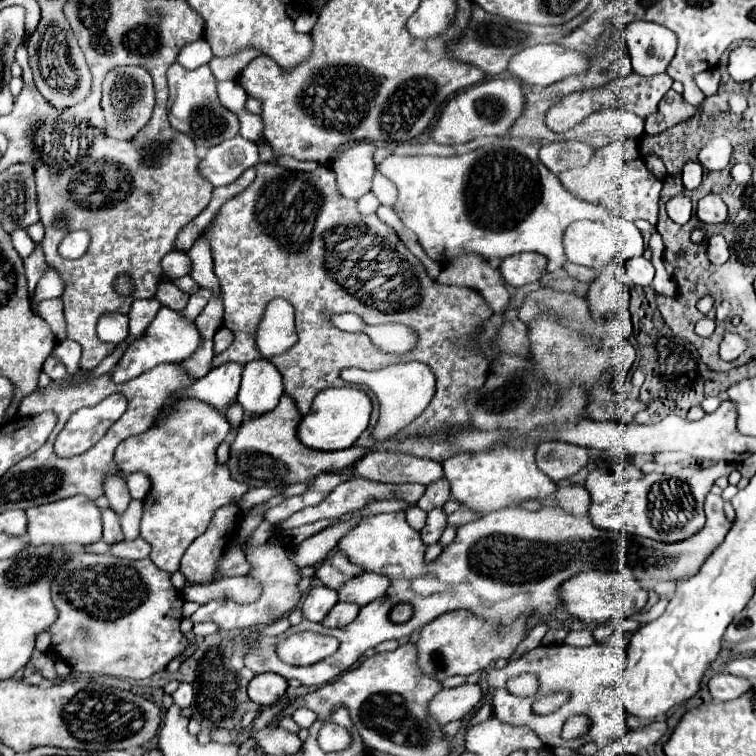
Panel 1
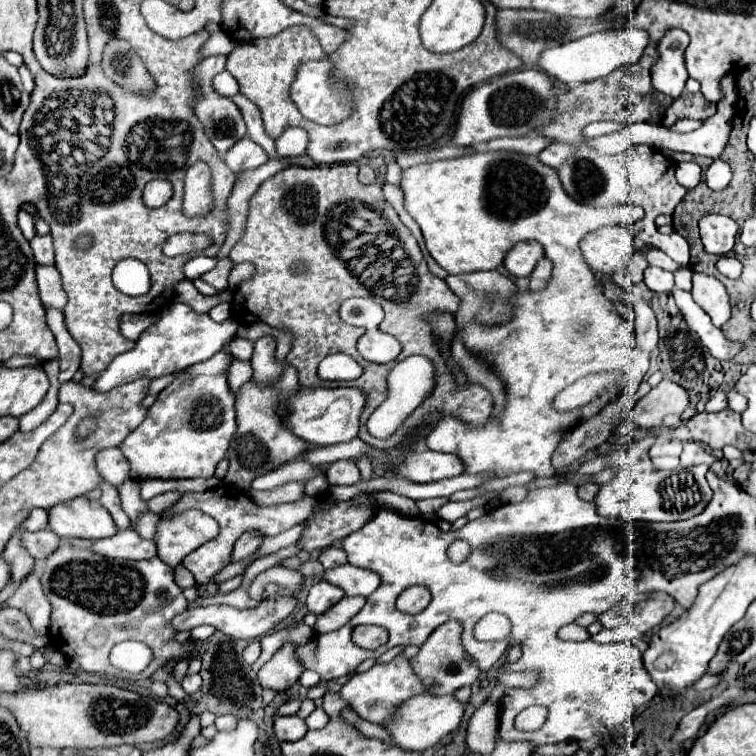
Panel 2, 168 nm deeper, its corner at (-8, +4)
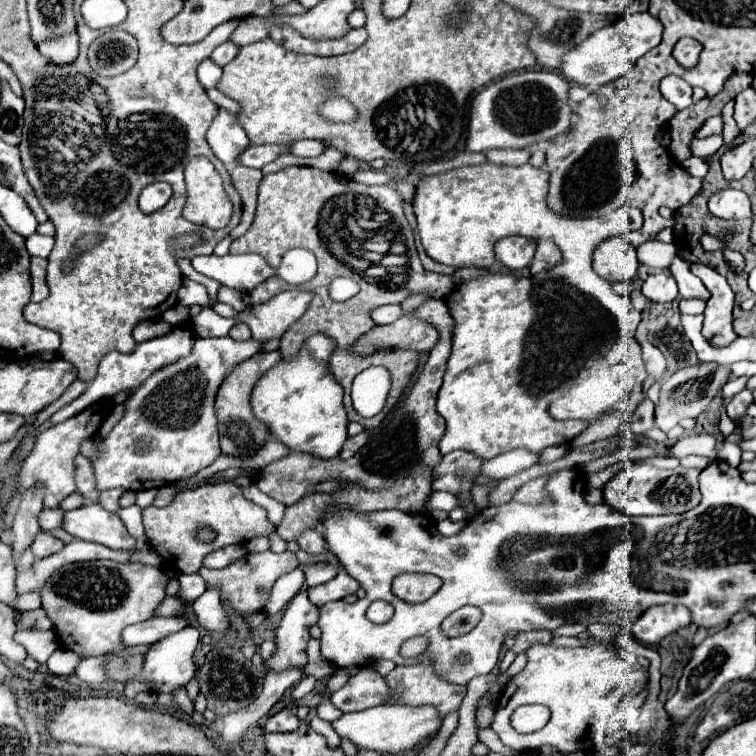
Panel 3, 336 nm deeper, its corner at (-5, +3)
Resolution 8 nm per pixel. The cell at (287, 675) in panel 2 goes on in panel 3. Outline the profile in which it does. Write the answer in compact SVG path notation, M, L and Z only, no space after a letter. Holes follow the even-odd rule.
M301 590L287 606L281 624L277 628L277 652L267 660L273 672L281 672L289 666L303 668L307 664L305 646L311 640L309 628L319 620L319 608L307 598L307 590Z

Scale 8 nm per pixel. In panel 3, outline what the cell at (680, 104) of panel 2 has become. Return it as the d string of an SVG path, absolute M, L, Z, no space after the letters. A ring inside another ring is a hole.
M735 74L735 88L727 86L725 90L721 90L717 96L713 98L705 98L705 102L699 102L687 110L681 110L673 116L673 120L669 122L669 130L671 130L671 144L669 150L673 154L673 158L677 162L683 162L687 158L691 158L689 146L695 138L695 132L703 126L703 122L711 116L721 114L723 106L727 102L733 100L735 94L739 94L741 90L751 86L751 74Z

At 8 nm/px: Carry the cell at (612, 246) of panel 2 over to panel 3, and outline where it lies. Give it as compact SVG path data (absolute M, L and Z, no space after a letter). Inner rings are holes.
M615 236L601 242L593 254L593 270L607 282L633 282L637 276L639 260L635 246L625 238Z

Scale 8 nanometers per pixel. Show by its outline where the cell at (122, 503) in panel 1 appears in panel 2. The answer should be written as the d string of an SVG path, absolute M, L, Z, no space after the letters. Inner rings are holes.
M102 449L96 457L96 467L102 479L116 489L128 481L128 461L120 449Z

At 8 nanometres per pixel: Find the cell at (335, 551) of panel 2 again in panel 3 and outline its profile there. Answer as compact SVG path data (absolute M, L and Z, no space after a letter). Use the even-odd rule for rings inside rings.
M305 530L299 534L297 544L301 546L301 550L305 550L307 554L319 554L321 550L325 550L325 538L319 530Z

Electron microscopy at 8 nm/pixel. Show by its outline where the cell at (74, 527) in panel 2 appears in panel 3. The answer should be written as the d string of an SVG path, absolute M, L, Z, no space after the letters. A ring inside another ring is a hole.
M85 504L77 510L65 512L63 528L81 540L109 546L111 550L135 550L137 542L127 532L125 524L115 512L99 504Z

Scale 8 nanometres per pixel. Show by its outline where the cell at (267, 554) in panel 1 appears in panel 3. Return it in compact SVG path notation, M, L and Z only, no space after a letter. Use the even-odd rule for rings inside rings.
M149 618L139 624L131 624L121 632L121 640L125 646L137 646L137 644L153 644L181 628L185 628L189 622L185 618Z

